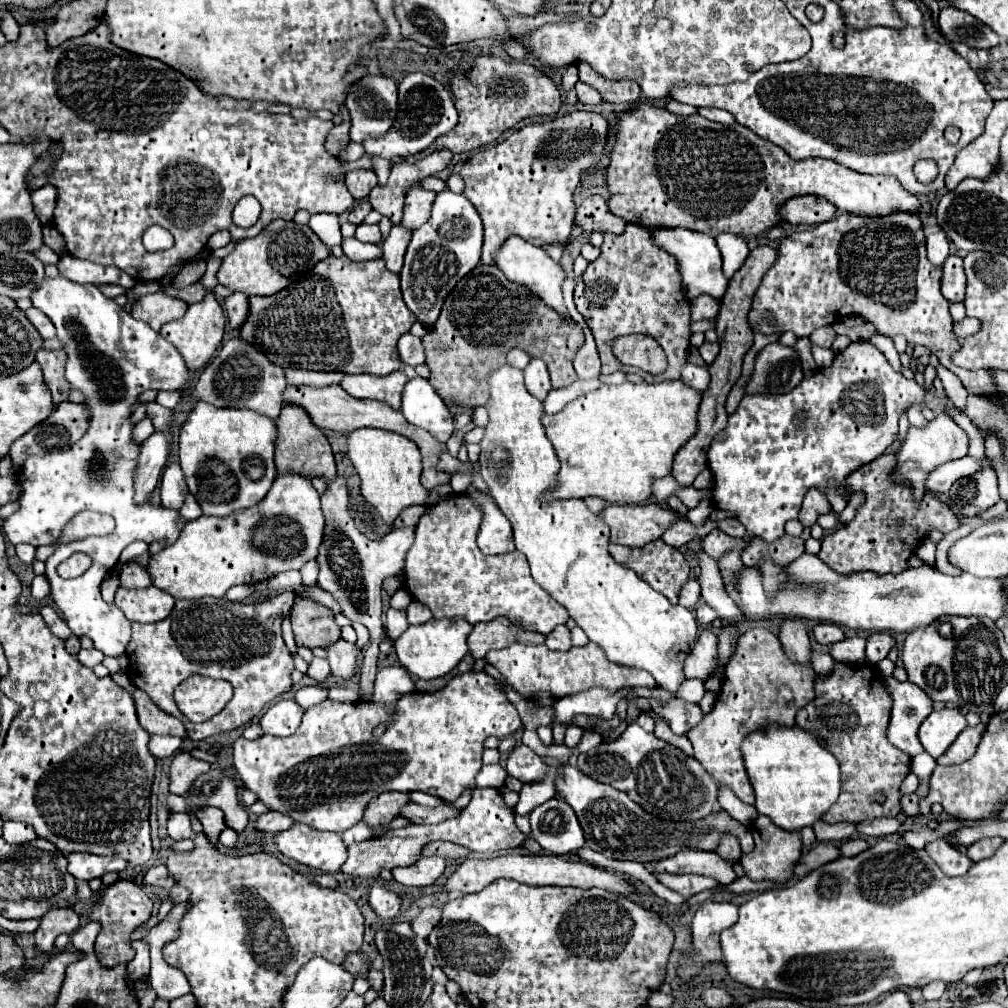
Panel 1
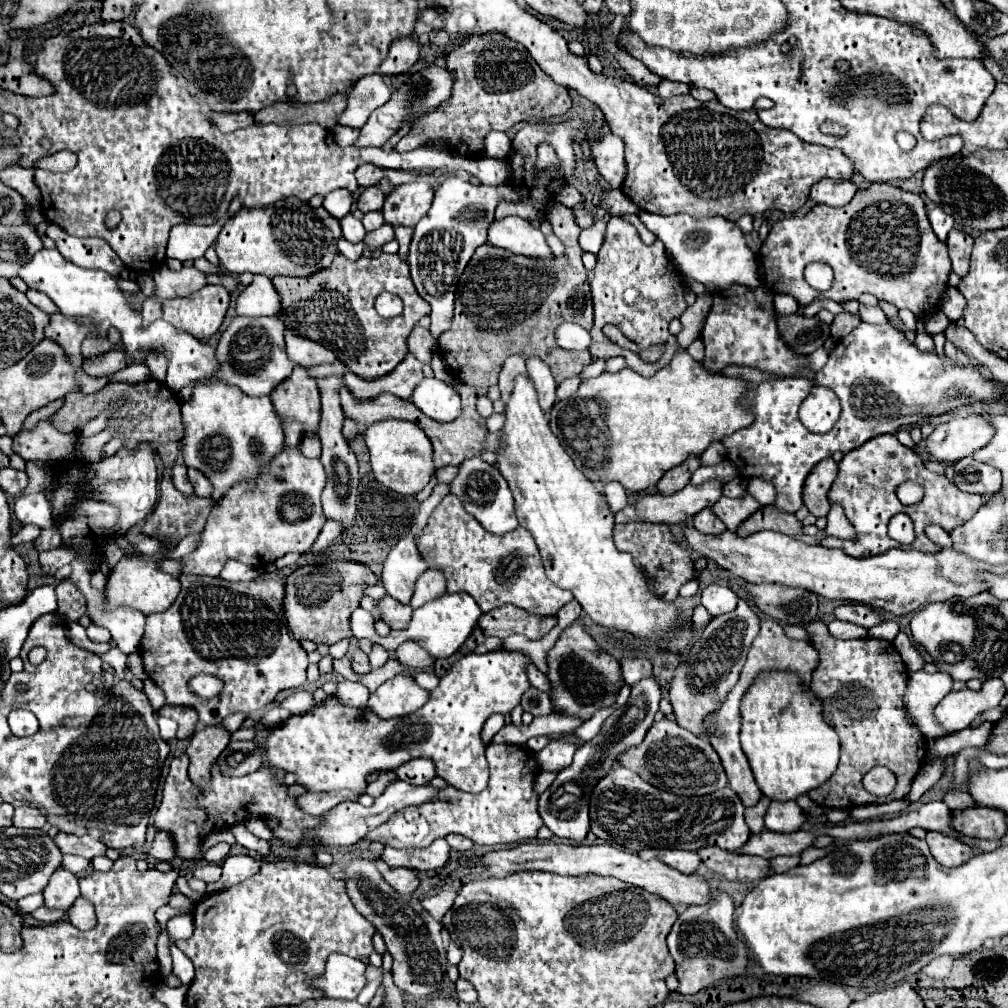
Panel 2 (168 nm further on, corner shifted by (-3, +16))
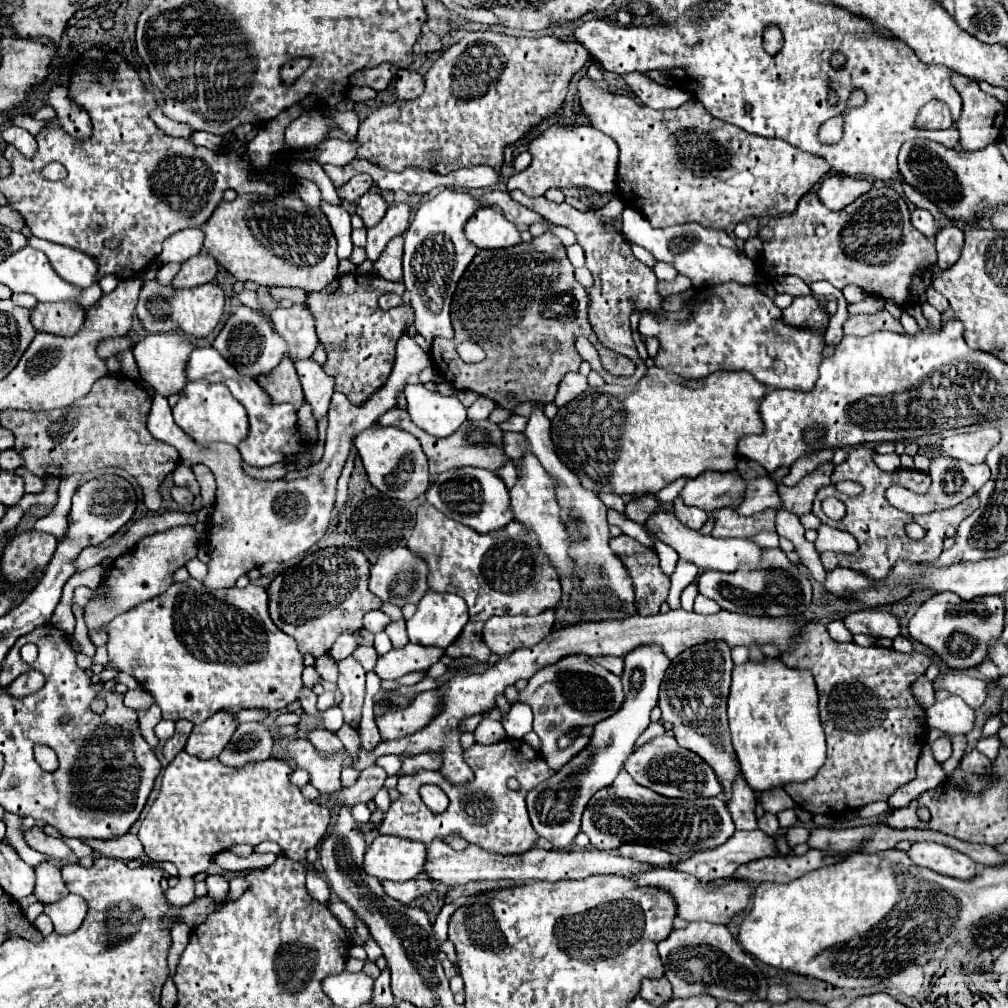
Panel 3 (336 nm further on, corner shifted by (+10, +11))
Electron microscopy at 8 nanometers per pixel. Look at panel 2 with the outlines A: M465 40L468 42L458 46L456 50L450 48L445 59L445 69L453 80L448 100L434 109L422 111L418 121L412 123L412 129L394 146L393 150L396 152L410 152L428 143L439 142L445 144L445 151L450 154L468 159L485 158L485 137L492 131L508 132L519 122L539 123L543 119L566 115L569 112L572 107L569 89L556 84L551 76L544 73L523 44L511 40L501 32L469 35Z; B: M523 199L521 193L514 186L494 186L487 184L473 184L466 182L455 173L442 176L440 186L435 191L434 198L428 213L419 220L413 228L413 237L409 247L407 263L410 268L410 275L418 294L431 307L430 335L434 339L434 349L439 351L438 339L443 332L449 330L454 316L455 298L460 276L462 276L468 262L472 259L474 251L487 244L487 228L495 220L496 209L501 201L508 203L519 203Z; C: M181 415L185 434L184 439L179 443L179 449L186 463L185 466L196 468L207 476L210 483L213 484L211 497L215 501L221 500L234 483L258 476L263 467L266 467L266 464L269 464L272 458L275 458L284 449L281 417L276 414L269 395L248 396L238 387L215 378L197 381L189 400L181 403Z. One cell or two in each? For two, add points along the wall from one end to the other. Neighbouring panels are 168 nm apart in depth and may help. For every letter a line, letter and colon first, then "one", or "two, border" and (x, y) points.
A: one
B: one
C: one

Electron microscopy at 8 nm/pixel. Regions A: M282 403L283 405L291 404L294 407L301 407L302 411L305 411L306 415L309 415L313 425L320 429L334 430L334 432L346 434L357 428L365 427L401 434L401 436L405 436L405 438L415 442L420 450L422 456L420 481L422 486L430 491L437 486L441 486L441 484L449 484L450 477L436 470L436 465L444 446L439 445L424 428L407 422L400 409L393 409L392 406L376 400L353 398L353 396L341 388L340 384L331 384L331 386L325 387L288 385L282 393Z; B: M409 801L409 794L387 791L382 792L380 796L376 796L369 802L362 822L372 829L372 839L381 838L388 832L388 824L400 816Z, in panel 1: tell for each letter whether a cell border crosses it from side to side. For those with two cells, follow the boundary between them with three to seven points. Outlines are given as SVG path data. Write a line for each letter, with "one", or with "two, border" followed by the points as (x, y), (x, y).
A: one
B: one

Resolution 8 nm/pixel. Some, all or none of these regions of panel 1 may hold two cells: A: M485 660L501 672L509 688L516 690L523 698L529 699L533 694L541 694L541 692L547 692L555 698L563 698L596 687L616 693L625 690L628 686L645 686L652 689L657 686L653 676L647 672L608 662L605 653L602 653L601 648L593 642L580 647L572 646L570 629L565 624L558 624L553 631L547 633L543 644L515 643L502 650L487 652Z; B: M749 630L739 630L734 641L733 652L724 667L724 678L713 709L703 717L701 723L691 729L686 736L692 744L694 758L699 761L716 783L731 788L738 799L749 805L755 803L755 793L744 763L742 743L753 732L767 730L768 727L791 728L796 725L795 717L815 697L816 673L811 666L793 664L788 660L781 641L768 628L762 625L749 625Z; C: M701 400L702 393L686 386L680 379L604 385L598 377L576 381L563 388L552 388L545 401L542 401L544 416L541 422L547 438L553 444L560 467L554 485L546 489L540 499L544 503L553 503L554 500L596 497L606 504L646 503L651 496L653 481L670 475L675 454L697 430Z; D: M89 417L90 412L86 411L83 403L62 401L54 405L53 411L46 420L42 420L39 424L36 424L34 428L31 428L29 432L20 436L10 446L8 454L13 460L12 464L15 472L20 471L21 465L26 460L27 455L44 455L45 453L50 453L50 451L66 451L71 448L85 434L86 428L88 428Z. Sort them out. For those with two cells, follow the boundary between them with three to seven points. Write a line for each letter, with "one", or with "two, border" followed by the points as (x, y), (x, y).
A: two, border (544, 643), (553, 650), (565, 650), (572, 646)
B: one
C: two, border (602, 383), (599, 387), (581, 393), (558, 411), (544, 414)
D: one

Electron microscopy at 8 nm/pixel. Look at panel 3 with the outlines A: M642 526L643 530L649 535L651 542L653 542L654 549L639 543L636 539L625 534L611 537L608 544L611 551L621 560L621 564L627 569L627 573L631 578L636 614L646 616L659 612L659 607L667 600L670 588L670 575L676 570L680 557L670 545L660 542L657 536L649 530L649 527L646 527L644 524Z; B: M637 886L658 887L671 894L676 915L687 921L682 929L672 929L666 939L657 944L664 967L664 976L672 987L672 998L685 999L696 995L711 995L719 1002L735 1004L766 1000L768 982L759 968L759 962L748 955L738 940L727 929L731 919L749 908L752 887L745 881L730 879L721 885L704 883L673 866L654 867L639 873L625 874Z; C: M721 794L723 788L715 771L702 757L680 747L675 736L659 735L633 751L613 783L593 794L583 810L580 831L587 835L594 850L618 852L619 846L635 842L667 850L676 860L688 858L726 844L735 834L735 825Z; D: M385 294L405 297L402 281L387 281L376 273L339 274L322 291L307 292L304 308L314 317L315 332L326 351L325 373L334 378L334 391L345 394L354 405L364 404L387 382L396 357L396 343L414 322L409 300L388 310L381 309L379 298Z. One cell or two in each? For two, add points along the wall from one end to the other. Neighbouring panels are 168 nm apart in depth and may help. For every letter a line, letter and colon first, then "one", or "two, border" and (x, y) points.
A: two, border (654, 549), (660, 568), (669, 576)
B: two, border (688, 922), (707, 920), (725, 925)
C: two, border (624, 768), (636, 782), (667, 797), (720, 796)
D: one

